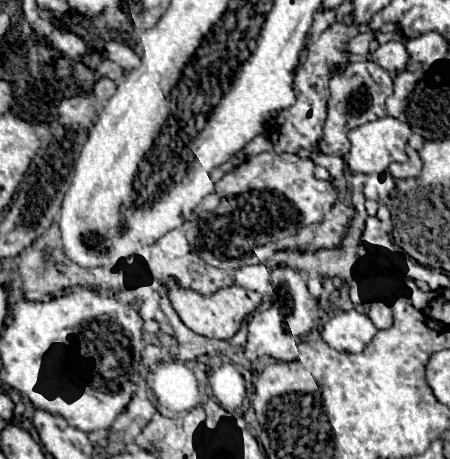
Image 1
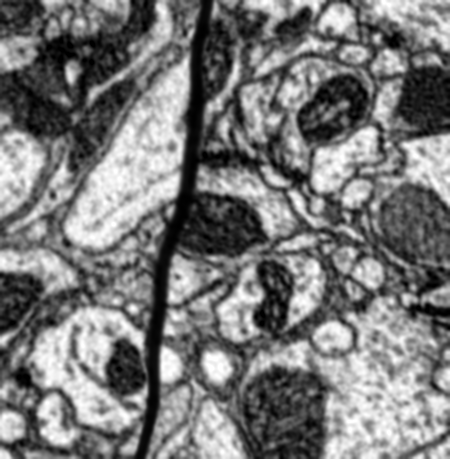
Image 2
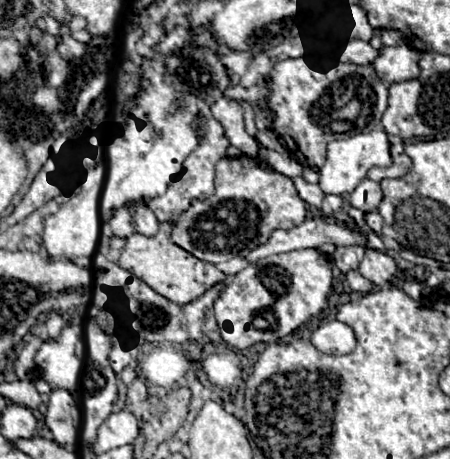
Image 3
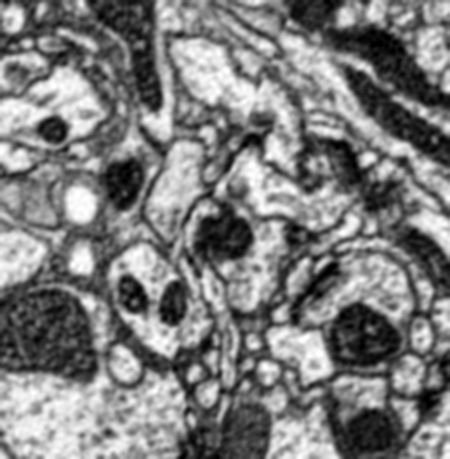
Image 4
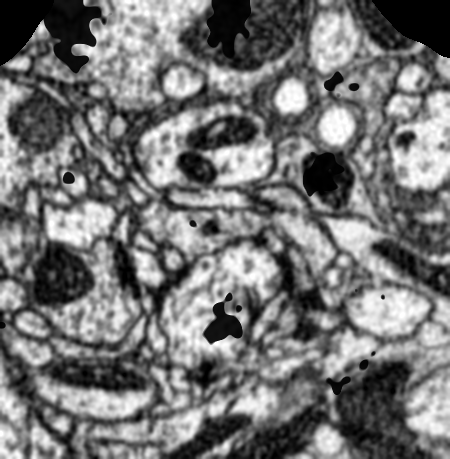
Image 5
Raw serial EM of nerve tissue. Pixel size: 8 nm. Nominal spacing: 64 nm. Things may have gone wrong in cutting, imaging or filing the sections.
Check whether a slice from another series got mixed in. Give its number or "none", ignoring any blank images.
none

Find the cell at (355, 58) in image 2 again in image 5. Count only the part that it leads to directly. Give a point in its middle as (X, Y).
(28, 323)

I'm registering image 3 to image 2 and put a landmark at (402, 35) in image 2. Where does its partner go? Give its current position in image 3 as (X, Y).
(418, 34)

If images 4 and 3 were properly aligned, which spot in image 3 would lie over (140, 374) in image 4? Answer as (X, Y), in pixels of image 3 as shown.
(339, 325)

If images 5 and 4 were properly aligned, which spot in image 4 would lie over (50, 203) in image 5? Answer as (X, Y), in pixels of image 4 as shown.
(301, 379)

